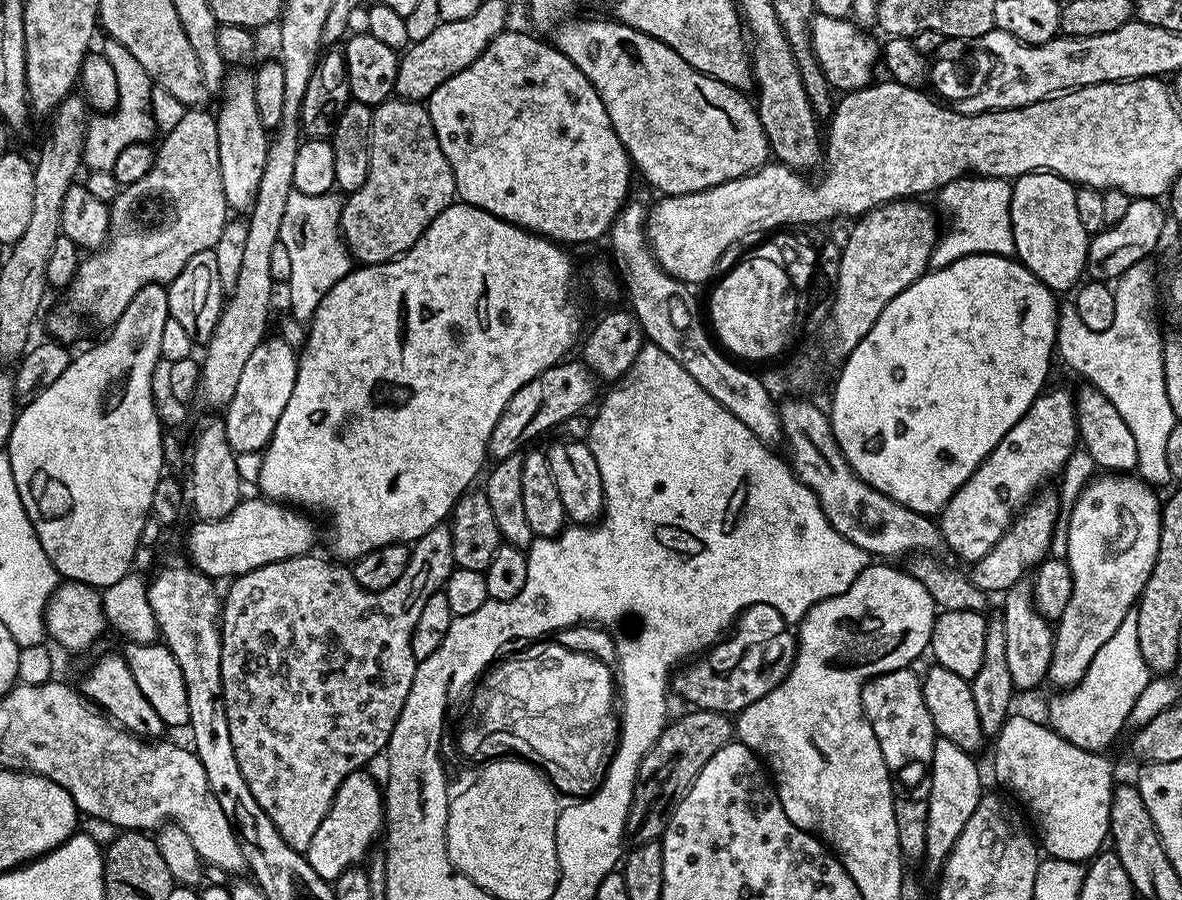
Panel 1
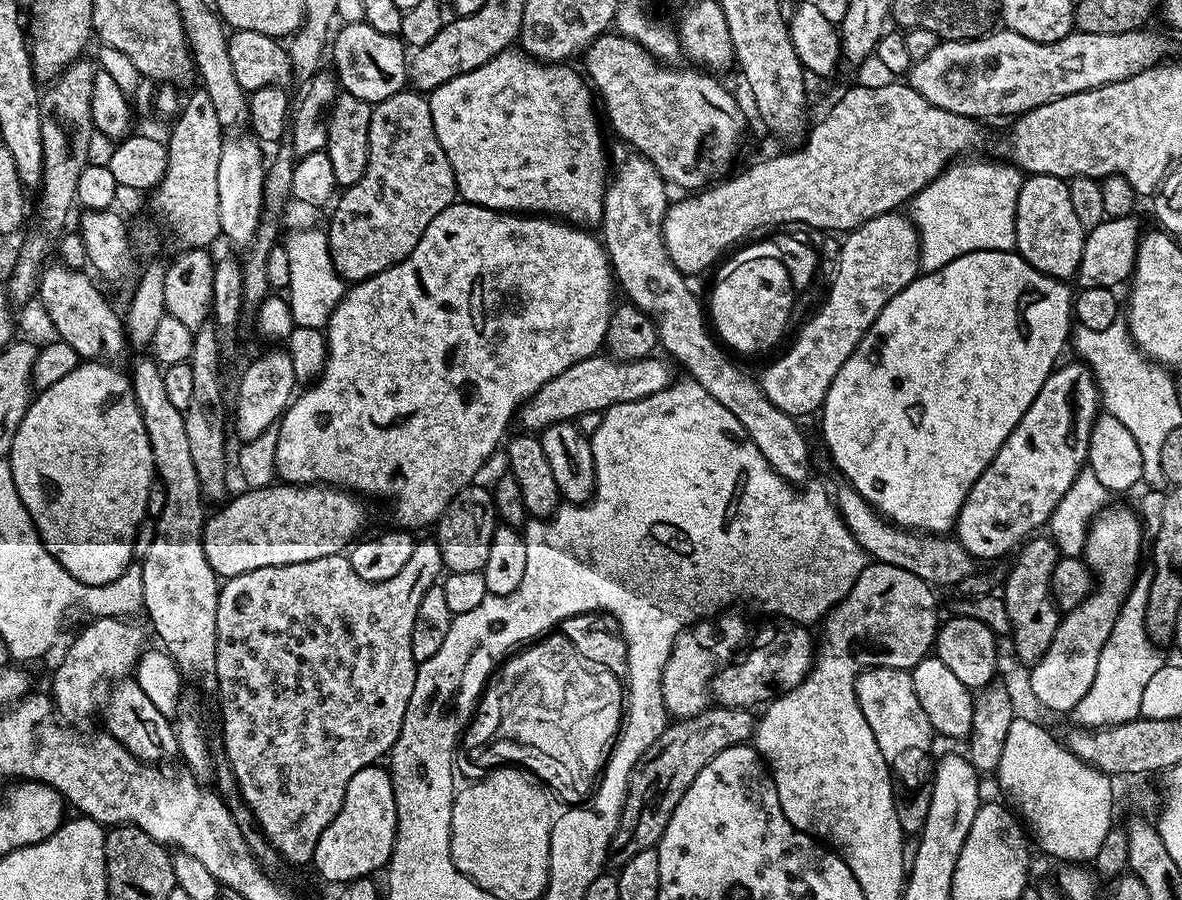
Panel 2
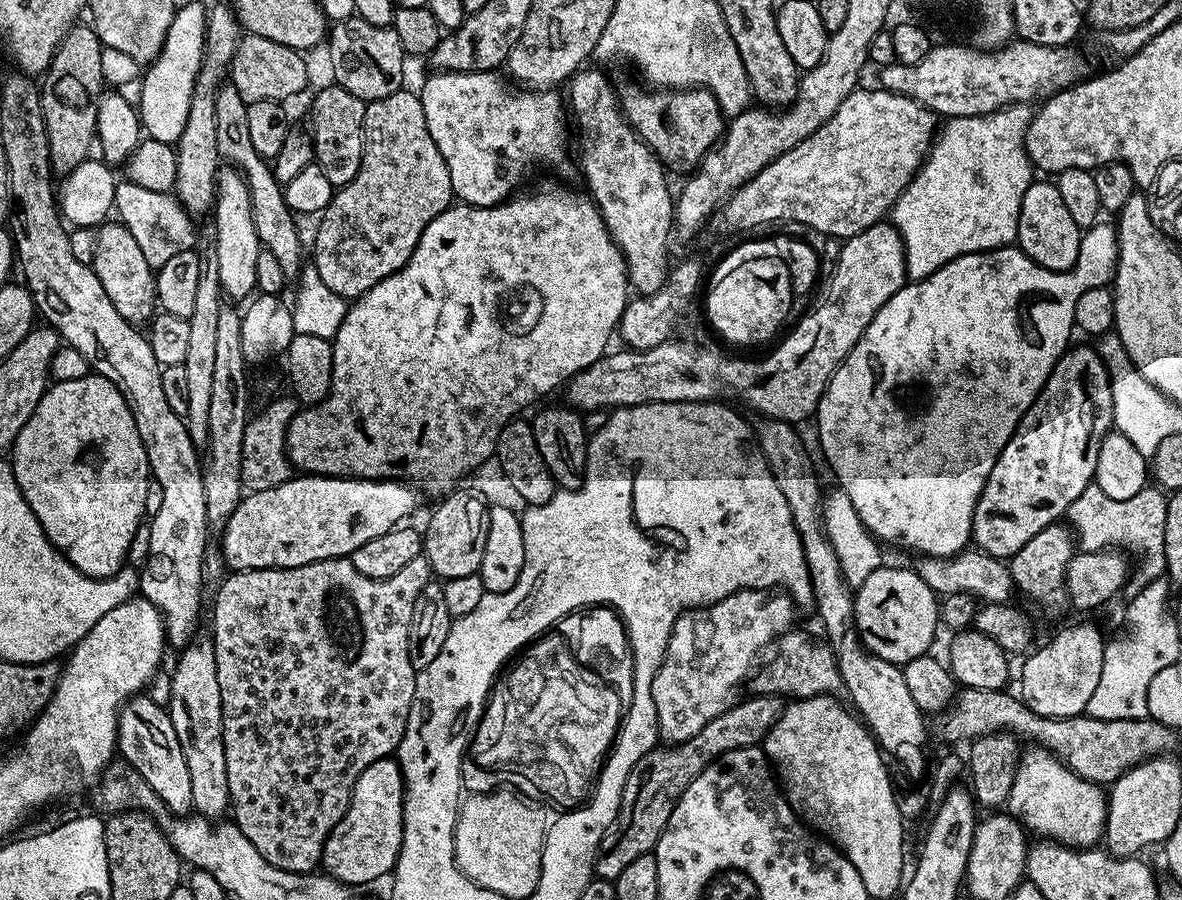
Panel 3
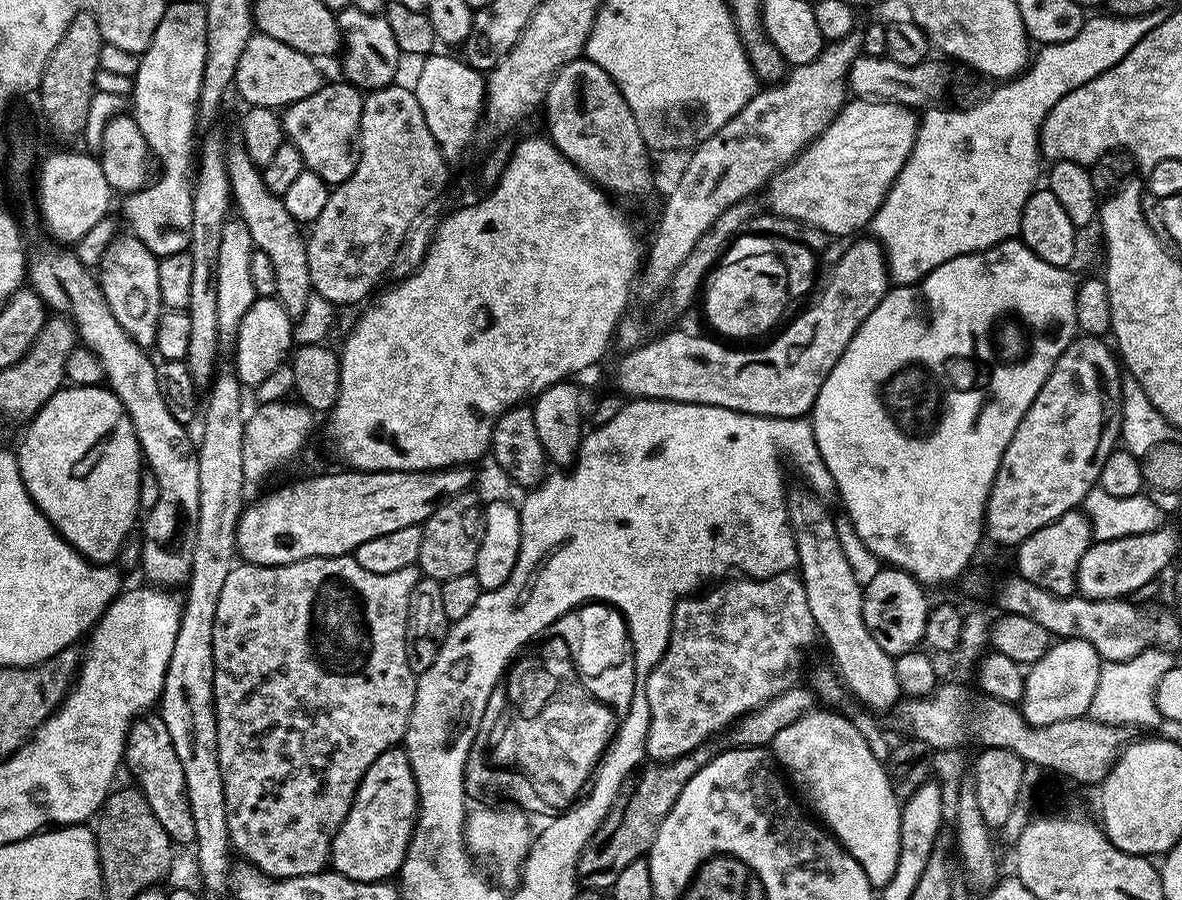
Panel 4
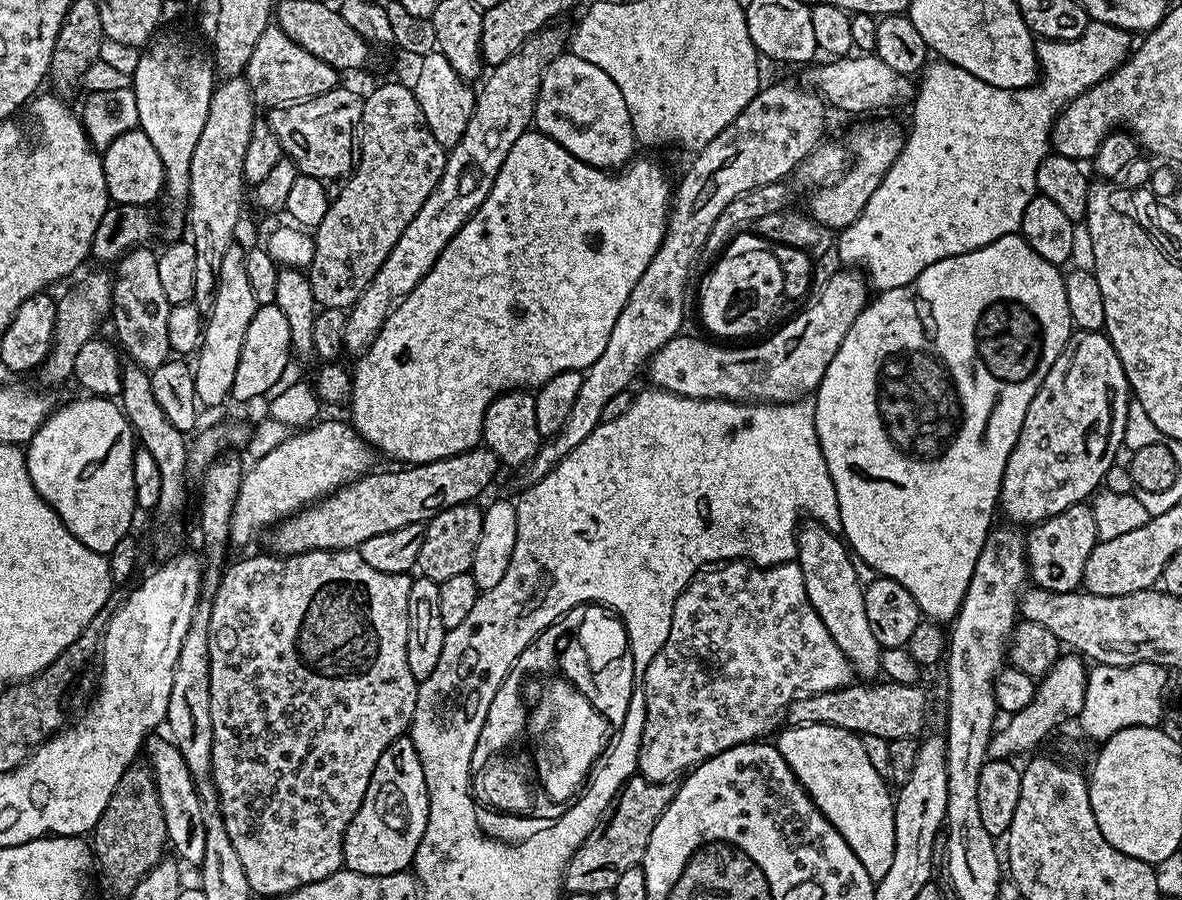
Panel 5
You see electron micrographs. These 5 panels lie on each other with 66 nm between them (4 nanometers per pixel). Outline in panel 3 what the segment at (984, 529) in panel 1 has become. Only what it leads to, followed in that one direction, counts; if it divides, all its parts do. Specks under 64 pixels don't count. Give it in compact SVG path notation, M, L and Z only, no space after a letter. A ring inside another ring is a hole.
M1069 347L998 454L974 506L971 543L1007 561L1038 530L1057 523L1078 494L1095 481L1102 438L1113 428L1107 364L1095 347Z

